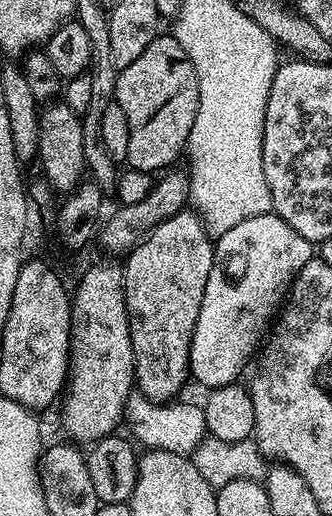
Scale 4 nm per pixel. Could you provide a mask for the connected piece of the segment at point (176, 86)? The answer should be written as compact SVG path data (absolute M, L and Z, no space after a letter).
M158 33L157 38L143 48L139 60L131 60L127 68L118 70L113 96L115 104L127 112L131 132L124 161L132 169L150 172L172 167L176 163L173 161L180 154L182 157L186 149L199 108L197 73L187 52L183 52L183 44L179 44L172 33Z

